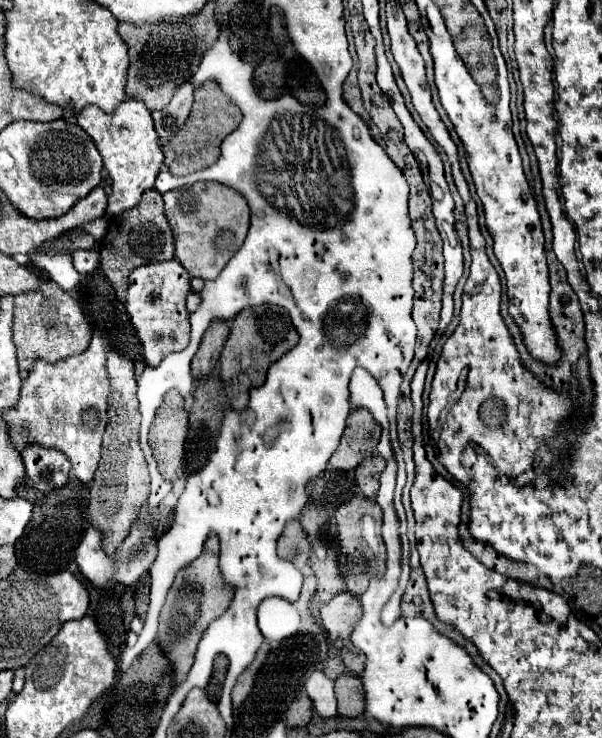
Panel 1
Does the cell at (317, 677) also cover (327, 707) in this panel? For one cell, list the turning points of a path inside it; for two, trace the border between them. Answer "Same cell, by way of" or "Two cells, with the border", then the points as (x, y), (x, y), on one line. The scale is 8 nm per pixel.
Same cell, by way of (322, 692)

